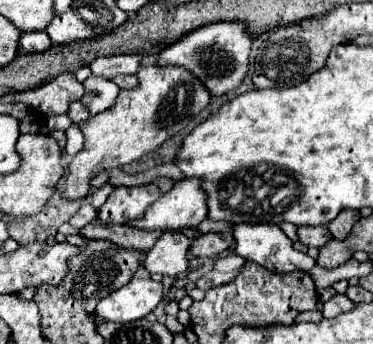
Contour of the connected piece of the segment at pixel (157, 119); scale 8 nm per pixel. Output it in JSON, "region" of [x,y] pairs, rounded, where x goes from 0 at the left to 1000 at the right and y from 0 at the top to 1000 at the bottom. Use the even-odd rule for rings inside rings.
{"region":[[[381,195],[370,230],[370,259],[322,265],[306,311],[214,363],[231,410],[220,439],[182,480],[182,509],[166,538],[166,567],[177,578],[209,584],[236,573],[247,549],[241,526],[263,503],[343,480],[418,439],[434,416],[483,387],[509,346],[563,299],[563,276],[547,247],[488,195]]]}

